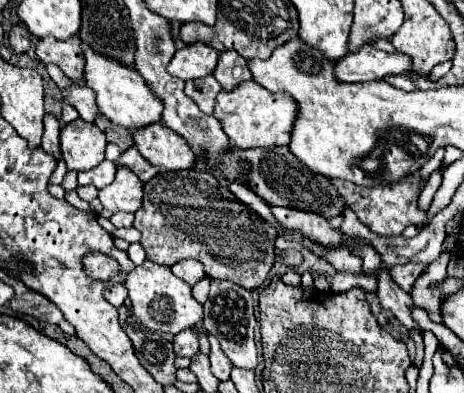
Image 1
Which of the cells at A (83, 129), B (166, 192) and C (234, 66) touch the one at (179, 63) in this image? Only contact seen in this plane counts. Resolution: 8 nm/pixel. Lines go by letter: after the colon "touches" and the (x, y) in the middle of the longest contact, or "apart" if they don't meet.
A: apart
B: apart
C: touches (216, 62)

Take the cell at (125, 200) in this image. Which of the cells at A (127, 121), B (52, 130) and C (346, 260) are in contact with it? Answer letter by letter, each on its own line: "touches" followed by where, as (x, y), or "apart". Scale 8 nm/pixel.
A: apart
B: apart
C: apart

